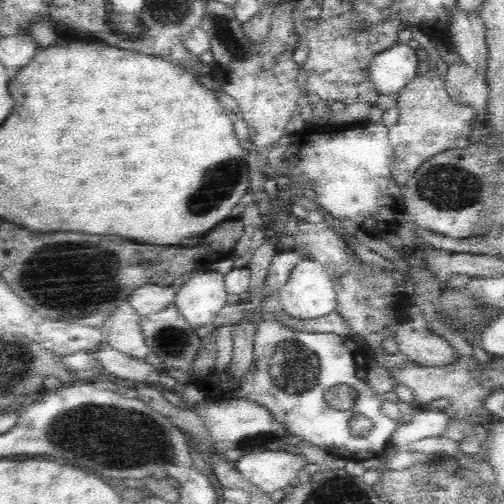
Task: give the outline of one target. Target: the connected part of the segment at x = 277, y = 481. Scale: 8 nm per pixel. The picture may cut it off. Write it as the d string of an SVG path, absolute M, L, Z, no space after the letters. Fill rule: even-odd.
M276 450L242 456L234 466L246 481L270 495L296 483L299 471L307 464L303 455Z

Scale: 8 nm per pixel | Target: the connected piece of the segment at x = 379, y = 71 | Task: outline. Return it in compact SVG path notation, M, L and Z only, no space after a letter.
M396 43L374 56L369 75L378 95L390 95L404 88L422 68L416 50Z

